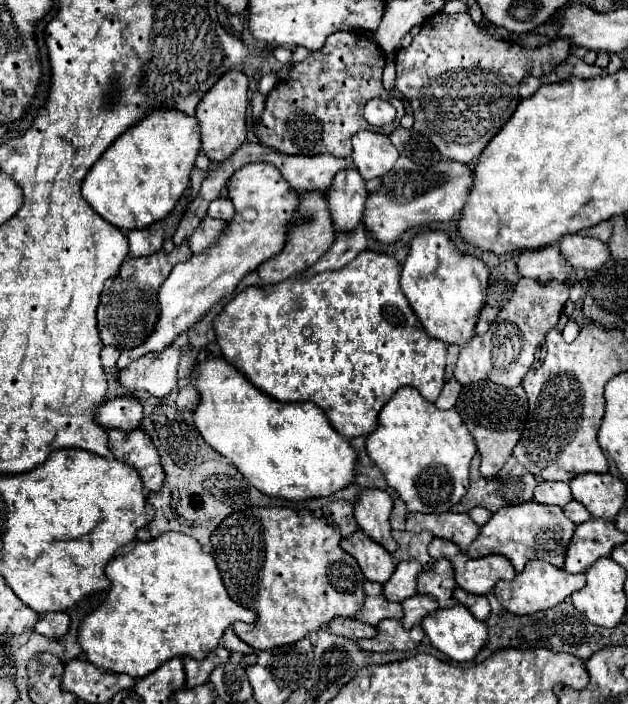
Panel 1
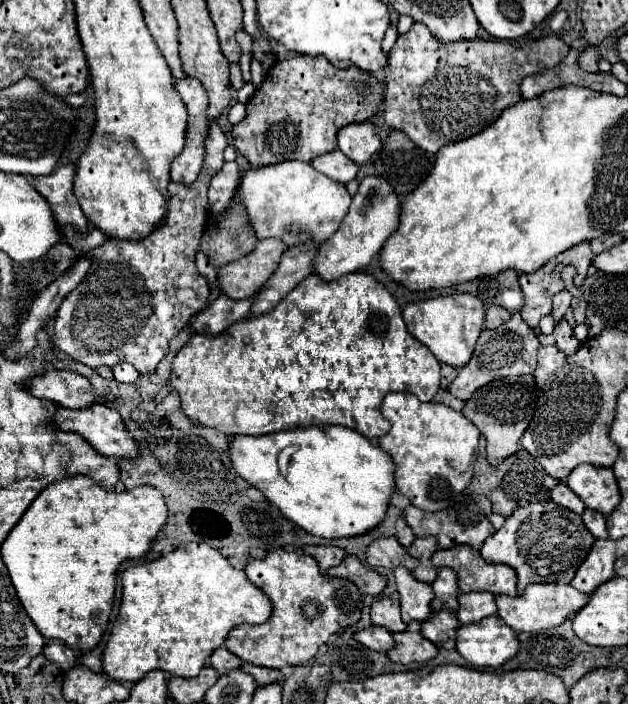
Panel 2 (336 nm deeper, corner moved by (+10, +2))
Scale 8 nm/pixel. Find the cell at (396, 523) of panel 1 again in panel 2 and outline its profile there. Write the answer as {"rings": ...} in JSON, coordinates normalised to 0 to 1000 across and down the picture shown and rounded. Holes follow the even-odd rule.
{"rings":[[[634,733],[634,739],[631,739],[631,764],[634,764],[634,770],[640,776],[653,776],[659,770],[659,764],[662,764],[640,733]]]}

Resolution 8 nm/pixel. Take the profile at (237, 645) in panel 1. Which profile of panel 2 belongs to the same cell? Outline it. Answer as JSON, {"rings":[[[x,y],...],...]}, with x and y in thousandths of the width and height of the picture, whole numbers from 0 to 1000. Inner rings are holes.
{"rings":[[[350,918],[350,920],[344,920],[344,923],[338,926],[334,943],[347,952],[347,957],[360,957],[360,955],[366,955],[366,952],[382,949],[385,938],[382,938],[379,932],[373,932],[366,923],[360,923],[357,918]]]}

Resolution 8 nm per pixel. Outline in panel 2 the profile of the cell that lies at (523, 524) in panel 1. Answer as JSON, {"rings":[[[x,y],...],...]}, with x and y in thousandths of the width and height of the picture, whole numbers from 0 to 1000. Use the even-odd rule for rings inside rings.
{"rings":[[[866,713],[866,716],[844,716],[841,722],[831,719],[831,722],[822,722],[803,741],[803,747],[796,753],[790,753],[774,770],[771,776],[764,778],[764,787],[774,798],[783,798],[783,801],[809,801],[822,810],[825,815],[825,844],[834,841],[834,835],[847,827],[895,827],[895,830],[904,830],[911,821],[914,821],[914,813],[917,807],[924,804],[924,798],[930,795],[933,784],[939,781],[946,770],[946,761],[933,753],[927,736],[920,730],[914,730],[911,724],[898,722],[898,719],[889,719],[882,713]]]}

